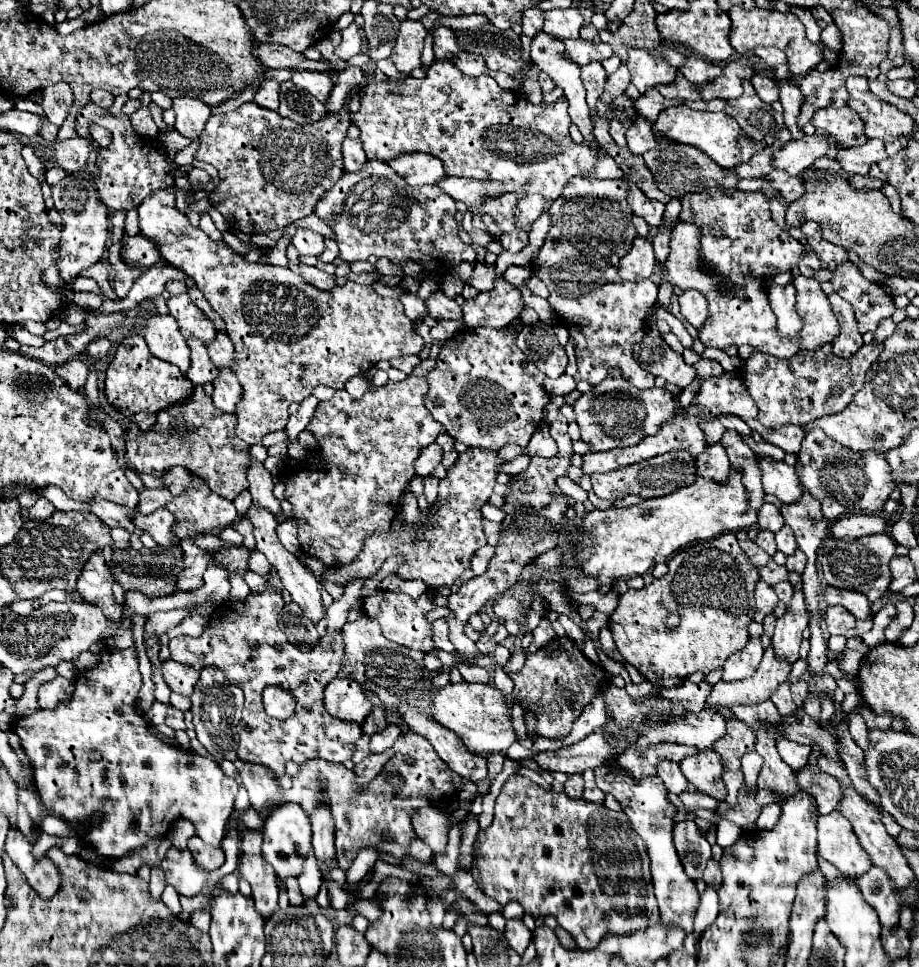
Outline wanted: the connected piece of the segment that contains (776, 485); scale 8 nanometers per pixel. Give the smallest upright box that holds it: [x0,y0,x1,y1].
[757,456,801,504]

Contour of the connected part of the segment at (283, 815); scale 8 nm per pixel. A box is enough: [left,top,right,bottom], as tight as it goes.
[263,803,311,878]

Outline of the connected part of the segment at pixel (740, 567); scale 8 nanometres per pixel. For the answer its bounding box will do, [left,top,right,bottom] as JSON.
[609,534,759,688]

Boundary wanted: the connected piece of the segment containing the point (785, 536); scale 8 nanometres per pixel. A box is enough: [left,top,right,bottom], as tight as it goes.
[775,526,797,556]

